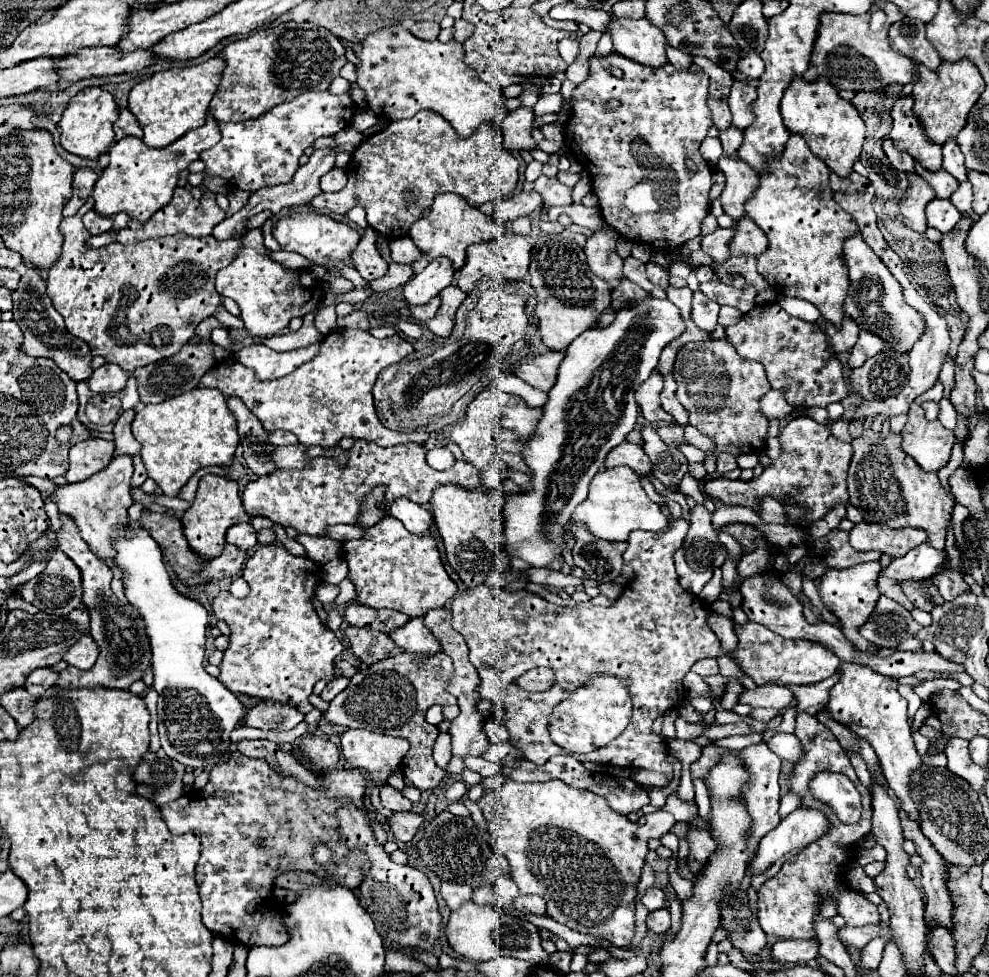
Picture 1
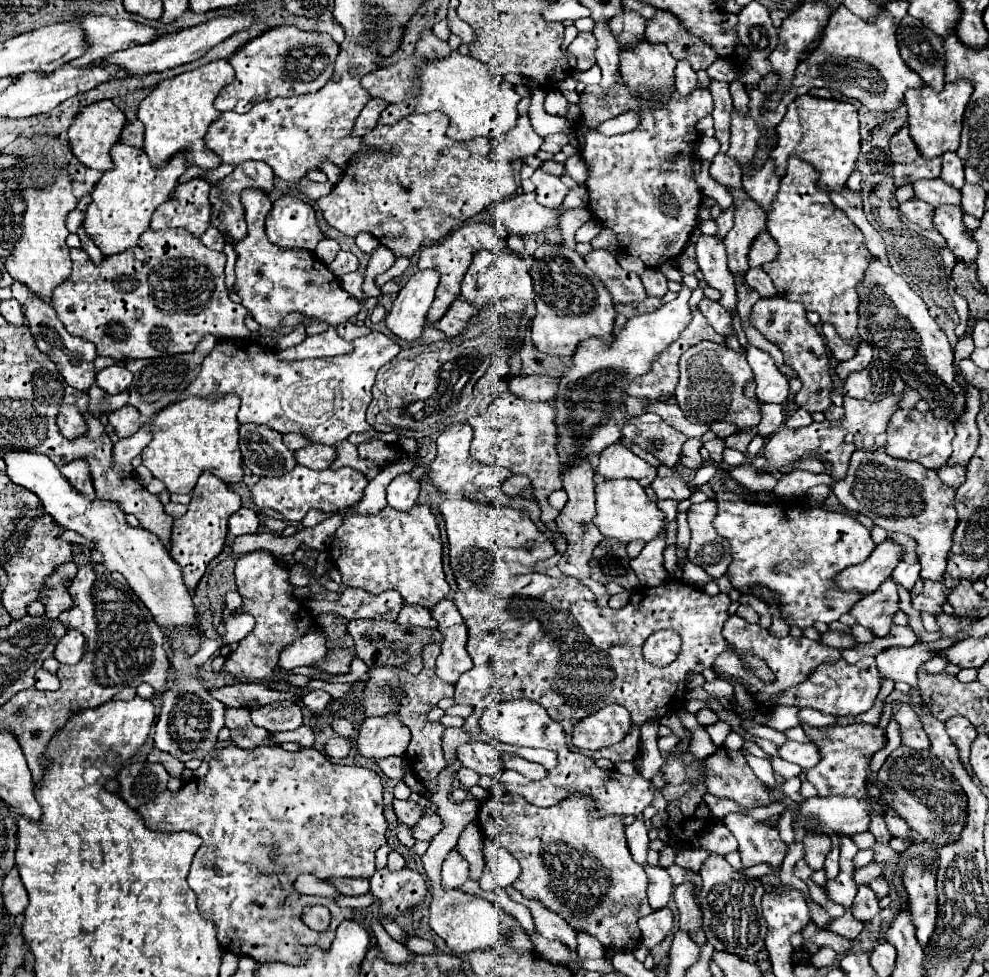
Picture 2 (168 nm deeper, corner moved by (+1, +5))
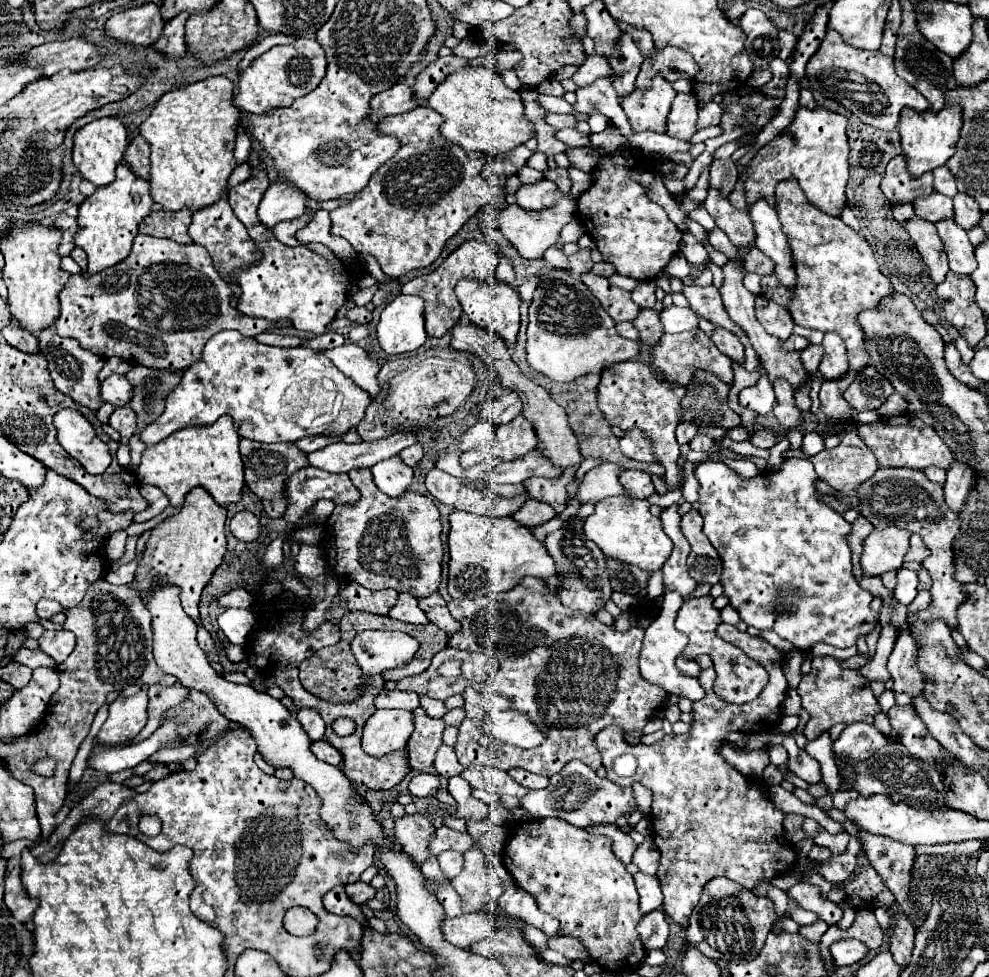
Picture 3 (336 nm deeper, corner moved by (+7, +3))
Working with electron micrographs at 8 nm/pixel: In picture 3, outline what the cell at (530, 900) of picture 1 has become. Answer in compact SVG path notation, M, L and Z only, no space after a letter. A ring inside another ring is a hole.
M556 936L556 938L548 938L548 948L560 952L562 956L570 958L570 960L578 960L582 954L582 944L576 938L570 936Z

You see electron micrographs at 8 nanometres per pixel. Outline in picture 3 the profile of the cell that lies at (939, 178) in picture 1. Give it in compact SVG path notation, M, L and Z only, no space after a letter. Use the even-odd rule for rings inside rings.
M932 192L932 196L924 196L924 200L916 200L914 212L916 212L916 216L930 220L930 222L952 218L954 216L952 198L946 198L940 192Z

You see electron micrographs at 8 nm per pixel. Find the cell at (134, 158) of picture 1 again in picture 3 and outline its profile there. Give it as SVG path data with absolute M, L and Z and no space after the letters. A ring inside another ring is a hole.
M124 162L116 168L114 182L104 188L96 188L92 196L88 196L78 210L80 230L74 238L74 244L84 248L88 254L88 272L96 274L108 266L124 260L132 248L132 240L138 234L138 224L144 216L152 212L152 196L148 190L148 182L132 172L132 168Z

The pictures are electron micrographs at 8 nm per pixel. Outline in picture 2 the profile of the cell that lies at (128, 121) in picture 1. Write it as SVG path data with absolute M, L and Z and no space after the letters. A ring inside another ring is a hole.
M140 120L130 122L124 130L122 130L122 142L130 144L134 148L142 148L144 146L144 124Z

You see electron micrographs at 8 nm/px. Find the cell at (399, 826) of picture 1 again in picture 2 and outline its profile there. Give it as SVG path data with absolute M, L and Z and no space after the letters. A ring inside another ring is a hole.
M424 814L422 822L418 822L418 826L412 830L412 836L416 840L424 840L424 842L432 842L432 838L442 830L442 818L438 814Z

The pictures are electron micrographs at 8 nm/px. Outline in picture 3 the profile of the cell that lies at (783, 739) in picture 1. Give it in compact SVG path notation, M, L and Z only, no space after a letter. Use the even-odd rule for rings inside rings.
M786 738L786 740L782 742L782 746L784 746L784 748L788 750L788 754L790 754L790 758L788 758L788 768L790 768L796 776L800 776L802 780L806 780L808 784L816 784L816 782L822 780L820 764L818 764L812 756L808 756L802 748L798 748L798 744L796 744L794 738Z

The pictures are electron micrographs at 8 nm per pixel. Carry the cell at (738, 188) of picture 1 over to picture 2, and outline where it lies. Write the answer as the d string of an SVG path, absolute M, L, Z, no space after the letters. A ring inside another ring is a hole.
M730 190L736 204L734 228L724 236L724 246L728 252L728 268L734 276L744 278L748 272L748 252L752 242L760 232L766 230L766 214L760 206L746 198L744 190Z

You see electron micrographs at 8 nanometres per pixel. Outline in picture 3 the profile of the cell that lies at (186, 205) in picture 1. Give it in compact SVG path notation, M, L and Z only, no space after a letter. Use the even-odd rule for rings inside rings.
M184 208L180 212L162 210L156 214L150 214L148 218L142 220L140 232L156 236L156 238L170 238L170 240L176 240L180 244L188 244L188 242L192 242L192 238L188 236L190 222L192 222L190 208Z

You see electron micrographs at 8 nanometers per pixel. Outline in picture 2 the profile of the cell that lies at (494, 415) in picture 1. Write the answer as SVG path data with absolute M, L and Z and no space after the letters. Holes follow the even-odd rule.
M498 380L494 388L500 392L498 398L490 402L488 410L482 416L468 420L468 424L474 428L470 454L482 464L496 464L508 468L514 474L526 474L532 480L534 498L542 510L542 522L563 537L559 528L554 526L554 518L558 516L558 512L548 504L550 492L562 488L562 480L560 480L562 462L556 452L556 444L558 444L558 428L554 424L556 414L548 406L548 402L526 404L518 400L518 396L510 394L506 380Z

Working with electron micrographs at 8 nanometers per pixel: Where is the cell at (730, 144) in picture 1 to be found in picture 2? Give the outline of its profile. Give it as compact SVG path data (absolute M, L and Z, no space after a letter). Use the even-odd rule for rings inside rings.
M718 154L714 160L712 160L712 166L710 166L710 176L718 182L718 184L724 184L726 188L742 188L742 170L738 168L738 164L728 158L726 154Z

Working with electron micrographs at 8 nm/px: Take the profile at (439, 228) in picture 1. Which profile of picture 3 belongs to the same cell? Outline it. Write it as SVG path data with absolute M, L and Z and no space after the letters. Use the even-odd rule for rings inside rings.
M468 240L462 246L458 246L438 268L434 268L428 274L420 274L414 280L406 282L402 286L402 294L416 294L420 298L426 300L426 310L424 310L424 318L426 318L426 332L428 336L442 336L446 334L460 318L462 308L456 300L454 294L454 286L460 278L468 276L474 280L488 280L496 274L498 268L498 254L492 250L492 246L488 242L476 242L476 240Z

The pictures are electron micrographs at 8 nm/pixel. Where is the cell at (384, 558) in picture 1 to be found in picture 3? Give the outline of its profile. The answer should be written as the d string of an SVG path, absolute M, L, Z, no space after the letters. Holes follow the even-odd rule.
M354 468L348 476L362 498L352 506L336 506L326 520L326 554L334 576L340 580L354 580L368 590L394 588L396 592L408 592L418 600L434 594L440 586L442 572L442 524L434 502L412 490L396 500L386 496L376 488L368 468Z

